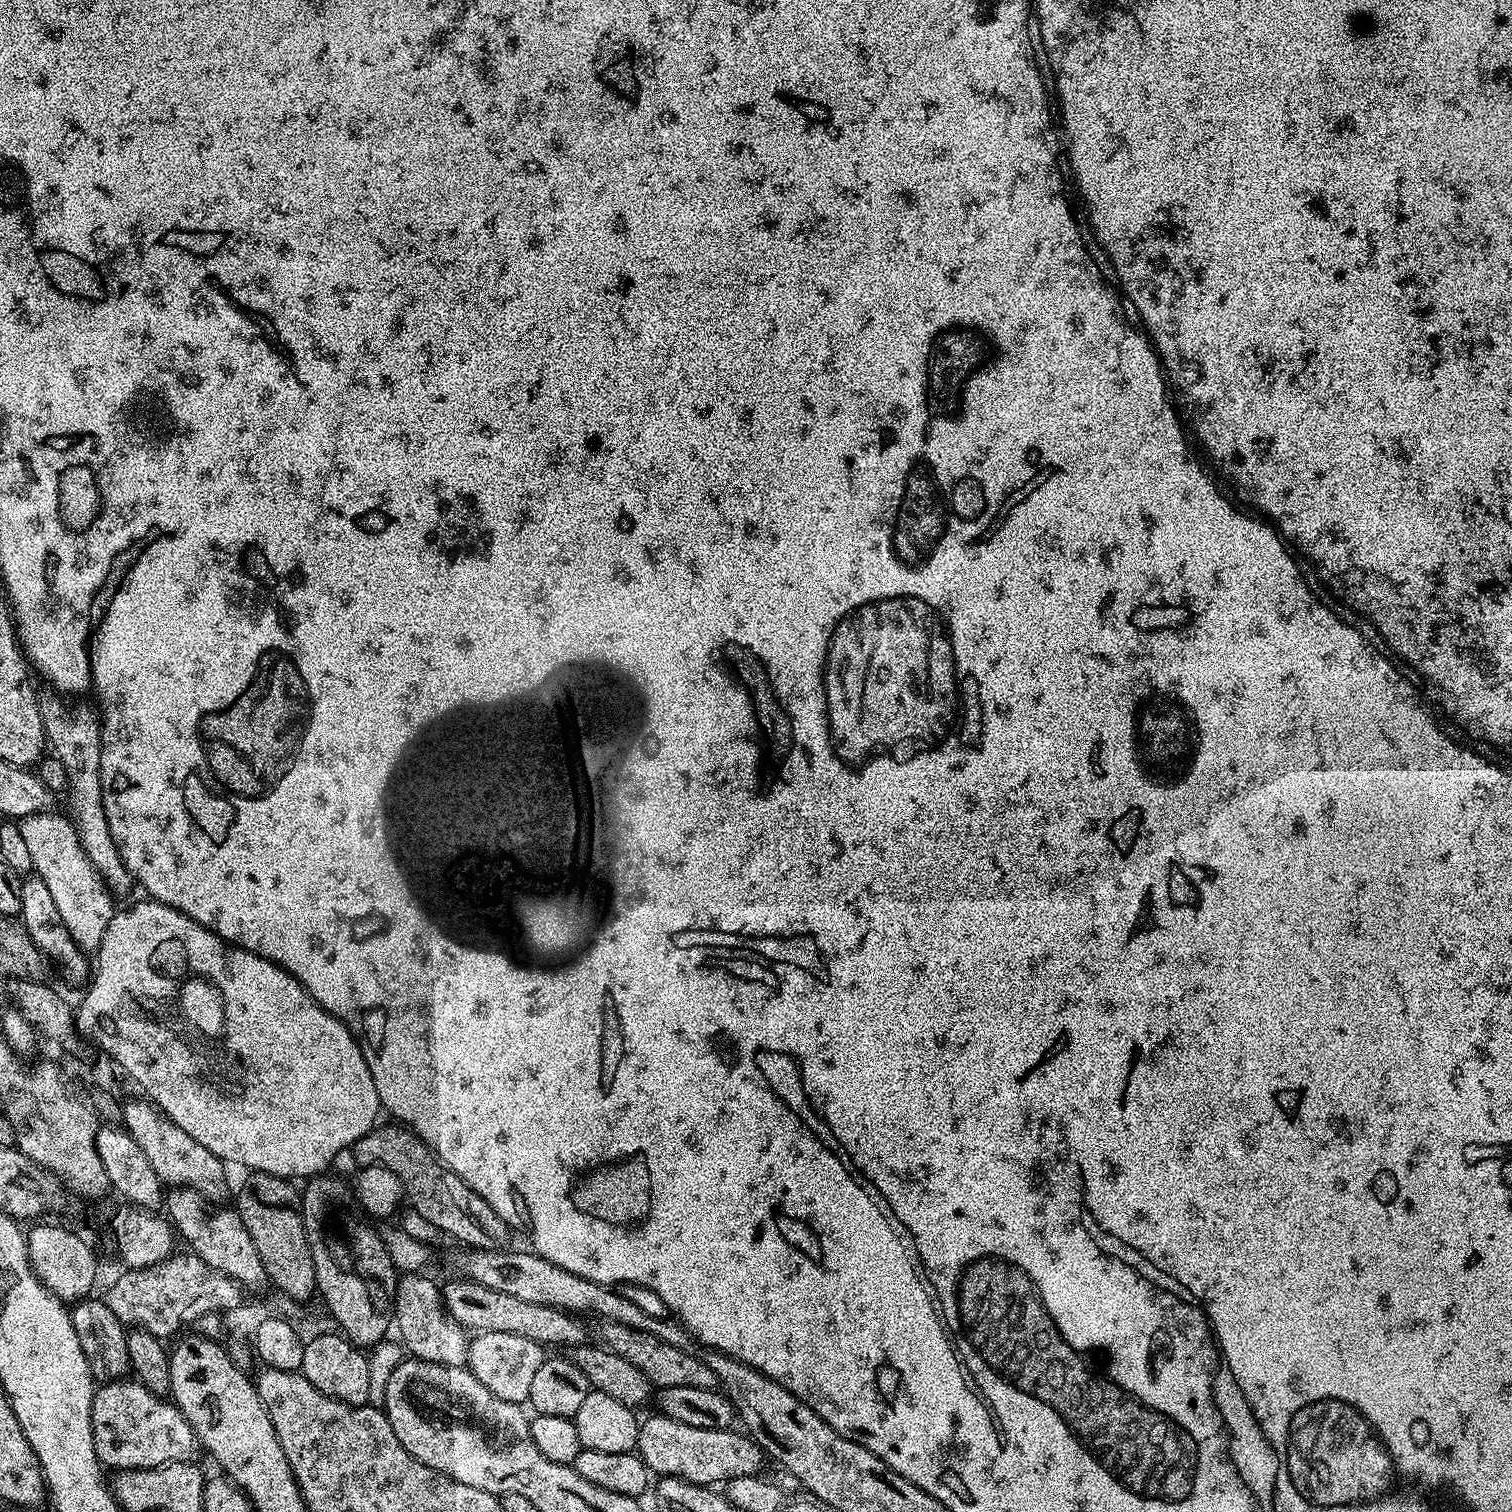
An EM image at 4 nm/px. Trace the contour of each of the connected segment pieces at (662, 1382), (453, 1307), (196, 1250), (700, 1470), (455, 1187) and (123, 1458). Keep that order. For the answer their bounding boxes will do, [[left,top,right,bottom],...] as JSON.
[[599,1323,718,1389],[442,1278,589,1350],[162,1186,270,1292],[635,1414,766,1486],[350,1122,510,1250],[92,1378,198,1470]]

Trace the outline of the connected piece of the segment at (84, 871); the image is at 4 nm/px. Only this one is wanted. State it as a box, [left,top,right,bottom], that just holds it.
[19,811,114,954]

